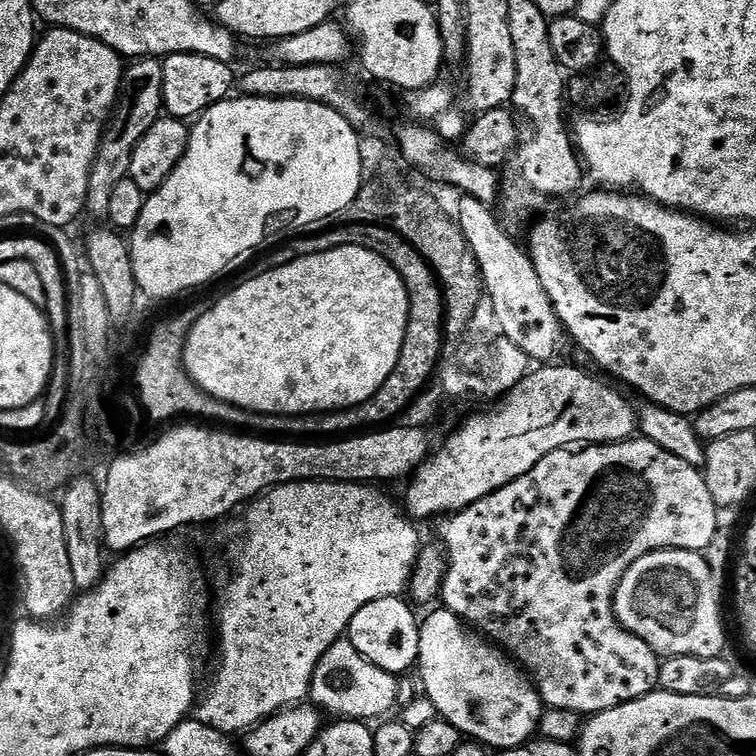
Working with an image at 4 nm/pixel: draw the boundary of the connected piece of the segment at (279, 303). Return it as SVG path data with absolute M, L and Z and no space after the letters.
M338 246L334 250L303 256L286 266L278 266L274 270L261 272L253 277L253 280L238 285L229 296L222 297L209 312L201 311L196 317L196 325L183 341L184 368L203 392L222 402L233 404L236 408L245 408L246 411L261 416L307 416L339 412L345 408L356 408L374 398L374 394L378 394L386 378L390 378L394 366L398 366L410 314L410 302L404 280L386 257L362 246Z

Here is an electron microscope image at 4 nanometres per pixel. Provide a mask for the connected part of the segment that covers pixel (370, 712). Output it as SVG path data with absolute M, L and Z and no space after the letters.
M341 638L326 650L312 675L310 700L332 718L359 720L361 722L379 721L387 717L400 696L400 684L395 675L370 662L358 650L354 650L351 640Z

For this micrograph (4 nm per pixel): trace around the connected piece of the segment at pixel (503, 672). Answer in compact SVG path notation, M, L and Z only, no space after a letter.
M439 610L440 612L432 612L428 617L423 617L420 624L420 658L418 661L418 673L420 672L420 680L424 683L423 695L437 707L439 715L445 720L448 719L454 727L460 732L465 732L465 737L471 738L473 741L479 742L489 749L501 748L507 750L509 748L520 748L523 744L529 743L537 735L540 726L540 717L546 711L546 705L540 699L540 694L536 690L536 685L531 679L499 647L493 646L483 635L477 634L469 625L465 624L460 617L450 611Z

